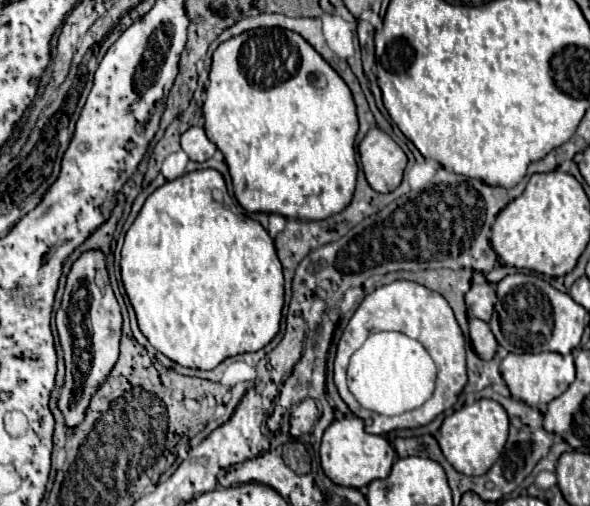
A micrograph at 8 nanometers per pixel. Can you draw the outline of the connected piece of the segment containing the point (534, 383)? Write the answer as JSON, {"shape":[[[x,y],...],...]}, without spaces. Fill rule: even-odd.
{"shape":[[[556,352],[508,354],[500,364],[500,372],[514,400],[526,402],[528,406],[538,406],[558,398],[574,382],[574,360],[572,360],[572,354],[562,356]]]}

